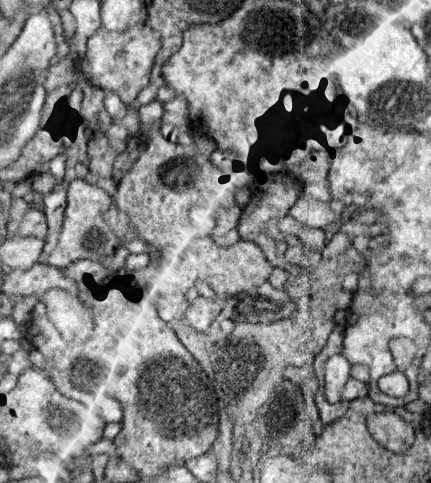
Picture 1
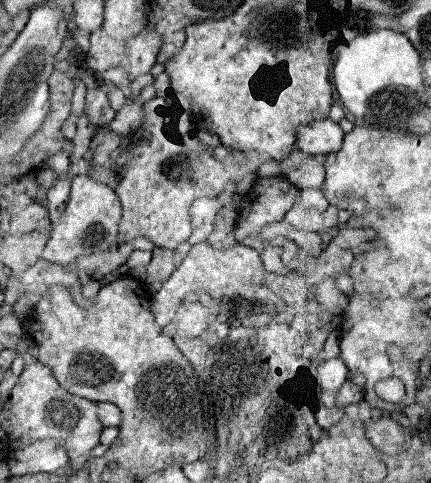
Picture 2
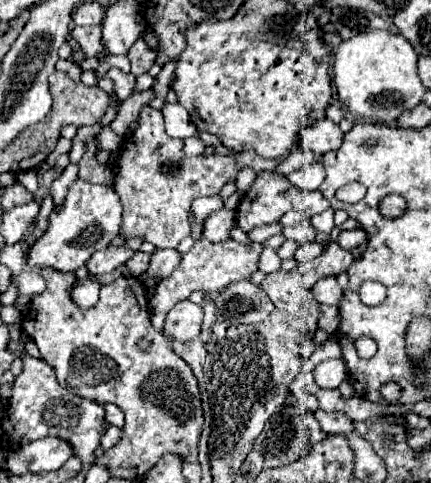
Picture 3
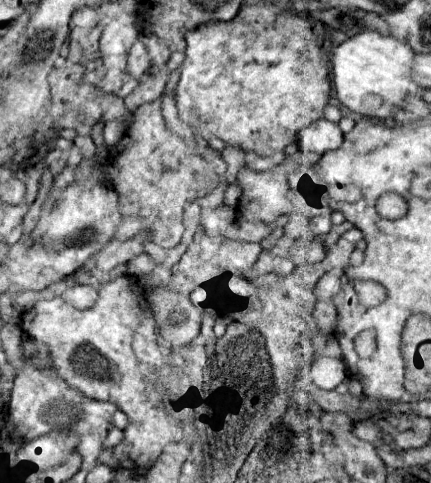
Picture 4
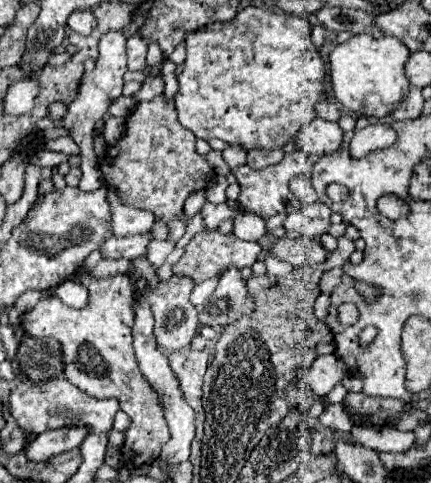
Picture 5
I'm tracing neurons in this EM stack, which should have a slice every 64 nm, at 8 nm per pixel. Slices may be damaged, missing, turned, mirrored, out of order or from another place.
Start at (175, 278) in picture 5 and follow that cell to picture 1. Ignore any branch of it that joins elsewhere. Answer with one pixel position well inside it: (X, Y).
(201, 313)

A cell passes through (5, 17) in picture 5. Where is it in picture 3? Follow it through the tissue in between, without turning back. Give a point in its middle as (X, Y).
(9, 4)

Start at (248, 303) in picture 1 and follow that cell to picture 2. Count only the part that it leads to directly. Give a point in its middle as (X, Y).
(255, 306)

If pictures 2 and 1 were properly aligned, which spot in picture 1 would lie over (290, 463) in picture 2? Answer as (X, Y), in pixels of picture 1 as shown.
(293, 459)

